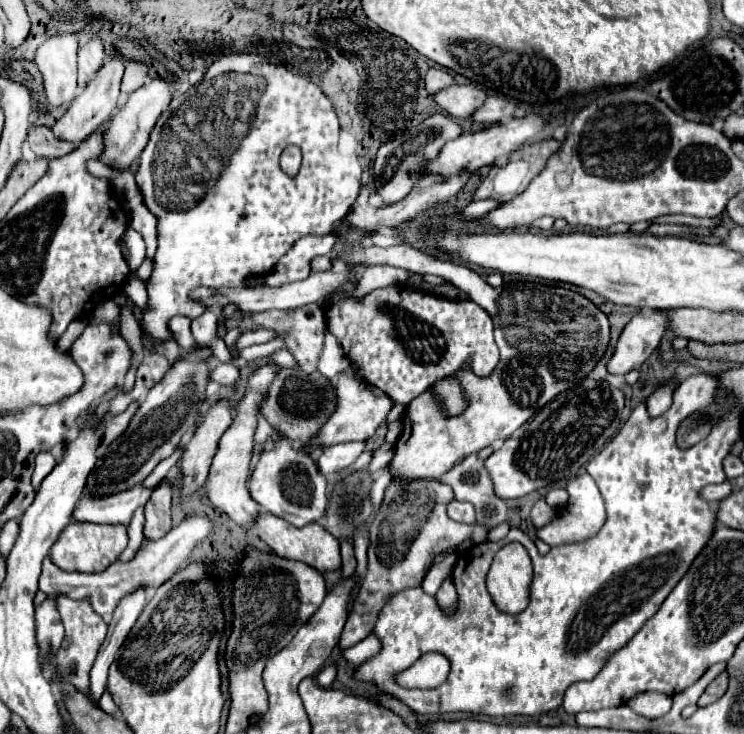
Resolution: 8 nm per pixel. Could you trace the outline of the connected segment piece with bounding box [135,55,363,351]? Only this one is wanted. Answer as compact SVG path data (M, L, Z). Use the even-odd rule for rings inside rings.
M221 55L219 59L213 61L213 65L207 69L207 73L203 75L203 79L197 85L189 87L187 93L183 93L171 101L169 109L161 113L161 117L157 119L157 123L151 131L151 139L139 159L139 171L135 175L147 209L157 217L157 233L159 233L159 237L157 237L159 245L157 245L157 253L153 257L153 273L147 281L147 307L141 309L141 333L143 333L143 341L151 343L149 351L155 351L155 347L161 343L175 341L175 335L169 329L169 321L175 315L185 315L189 319L195 319L209 309L205 303L197 301L191 295L195 289L199 289L199 287L207 287L207 289L215 289L215 291L217 289L237 289L245 283L245 279L249 279L253 275L269 273L271 267L275 267L275 263L295 245L295 241L299 241L305 235L331 233L331 225L349 213L351 205L355 203L355 199L359 197L359 191L363 187L363 183L361 183L363 169L361 169L357 155L343 155L344 150L342 149L347 148L339 149L340 132L340 123L331 107L331 101L327 95L323 95L323 91L317 85L313 85L311 81L307 81L301 75L293 75L291 71L287 71L283 67L269 65L267 61L263 61L257 55L239 55L239 57ZM287 145L297 145L303 153L303 163L295 177L289 177L279 165L281 151Z

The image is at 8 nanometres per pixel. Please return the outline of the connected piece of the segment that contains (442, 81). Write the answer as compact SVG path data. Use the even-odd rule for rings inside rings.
M429 69L427 71L427 75L425 75L425 89L429 91L429 93L435 93L435 91L439 91L439 89L443 89L443 87L449 87L449 85L453 85L453 75L449 73L449 71L445 71L445 69Z

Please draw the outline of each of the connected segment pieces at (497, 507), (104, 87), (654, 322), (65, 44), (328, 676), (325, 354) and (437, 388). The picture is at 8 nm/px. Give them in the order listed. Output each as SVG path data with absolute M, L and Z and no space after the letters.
M477 455L463 459L451 471L441 475L439 481L453 489L457 501L469 501L475 505L479 523L495 527L507 519L507 505L491 491L489 475Z
M121 55L109 59L95 75L95 79L85 87L85 91L69 105L69 109L65 111L65 115L51 127L55 137L61 141L73 141L73 143L83 143L89 139L91 133L95 133L117 109L119 101L121 101L121 93L119 93L119 85L121 85L121 77L125 71L125 61L121 59Z
M647 311L633 317L623 329L613 355L607 361L607 371L613 375L625 375L633 369L639 369L657 349L665 329L667 317L663 311Z
M77 35L47 39L39 47L35 63L43 75L45 99L51 109L77 97Z
M335 665L323 667L323 669L319 671L319 675L317 675L317 683L319 683L321 687L331 687L331 683L335 681L335 675L337 675L337 669L335 669Z
M325 331L325 341L319 357L319 371L329 375L329 379L333 379L343 369L347 369L347 365L349 359L343 355L343 349L339 347L339 339L331 331Z
M443 377L431 385L431 393L439 399L441 409L447 417L461 415L467 409L467 395L455 377Z

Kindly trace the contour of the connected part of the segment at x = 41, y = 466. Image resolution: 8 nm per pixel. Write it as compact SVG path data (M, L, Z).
M39 453L35 459L35 468L33 471L33 487L37 489L41 485L41 481L45 479L45 475L55 467L55 457L51 453Z

